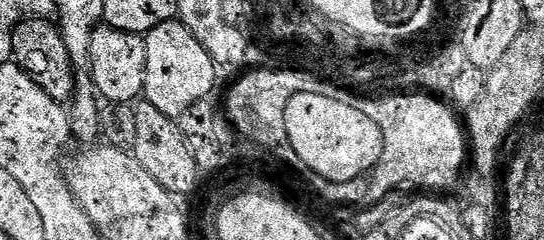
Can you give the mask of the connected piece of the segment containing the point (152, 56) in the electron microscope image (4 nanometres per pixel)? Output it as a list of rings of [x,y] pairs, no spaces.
[[[178,19],[158,24],[146,33],[147,65],[144,72],[142,95],[161,113],[178,118],[194,104],[206,101],[215,80],[217,65],[211,60],[205,47]]]

